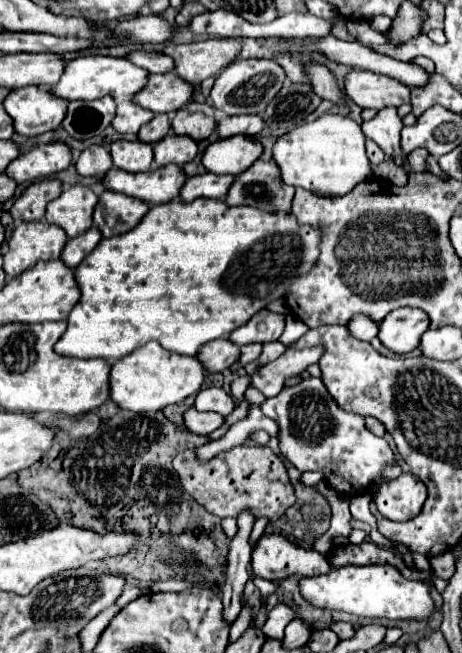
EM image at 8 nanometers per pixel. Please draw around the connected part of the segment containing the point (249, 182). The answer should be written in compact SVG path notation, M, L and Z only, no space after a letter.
M258 159L250 169L246 169L244 173L240 173L236 177L236 181L230 187L230 193L226 197L226 203L228 205L252 205L252 207L266 209L266 211L290 211L292 197L294 197L294 187L290 187L282 181L274 159L270 159L270 161Z

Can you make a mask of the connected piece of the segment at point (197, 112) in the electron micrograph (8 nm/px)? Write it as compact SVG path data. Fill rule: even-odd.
M190 103L188 107L182 107L172 119L172 131L176 135L188 135L194 141L208 139L216 131L216 125L218 121L212 107L200 103Z

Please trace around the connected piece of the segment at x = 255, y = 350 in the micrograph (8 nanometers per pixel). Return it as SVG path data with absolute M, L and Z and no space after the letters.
M254 343L254 345L244 345L244 347L240 347L240 349L242 349L242 357L240 357L240 363L242 363L242 365L248 365L248 363L256 361L256 359L260 357L260 353L262 353L262 345L258 345L258 343Z

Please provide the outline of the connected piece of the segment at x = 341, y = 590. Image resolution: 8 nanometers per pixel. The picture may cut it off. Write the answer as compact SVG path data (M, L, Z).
M346 565L330 571L328 575L318 575L318 577L304 577L300 581L300 591L304 597L316 605L316 607L326 607L326 609L338 609L346 611L356 617L370 617L370 619L428 619L434 611L434 599L432 599L432 589L434 581L430 579L428 585L420 581L410 581L402 577L394 565Z

